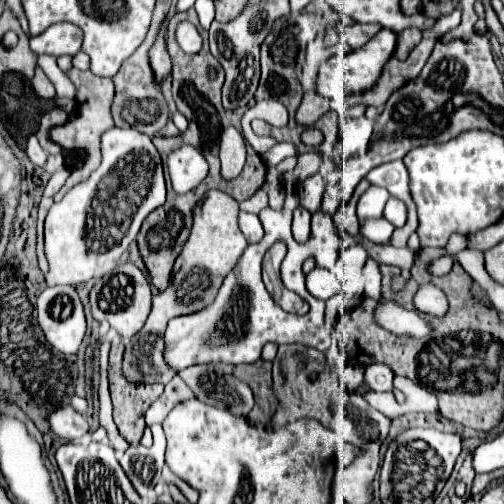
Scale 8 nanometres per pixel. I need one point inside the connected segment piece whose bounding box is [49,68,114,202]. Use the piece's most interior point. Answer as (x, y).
(94, 94)

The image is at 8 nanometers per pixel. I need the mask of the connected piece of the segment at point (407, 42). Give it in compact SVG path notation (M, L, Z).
M406 28L397 34L394 56L399 60L406 60L410 50L422 40L422 32L418 28Z

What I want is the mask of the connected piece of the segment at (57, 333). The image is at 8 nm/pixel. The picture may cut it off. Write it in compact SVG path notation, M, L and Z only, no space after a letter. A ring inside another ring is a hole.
M54 286L46 288L36 302L36 320L48 340L62 354L76 354L82 338L86 334L86 318L82 312L82 302L72 286ZM66 298L70 304L70 312L66 316L64 306ZM58 304L56 312L52 308Z

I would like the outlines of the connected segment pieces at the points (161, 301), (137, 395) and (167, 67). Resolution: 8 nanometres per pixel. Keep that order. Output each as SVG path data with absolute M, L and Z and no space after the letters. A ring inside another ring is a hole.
M208 190L198 202L192 232L174 264L174 272L182 272L182 280L172 282L164 292L160 292L160 296L154 296L156 308L160 308L160 320L190 314L214 302L222 280L236 266L248 244L238 228L238 210L238 202L220 190Z
M120 336L112 338L112 348L110 348L110 356L108 356L108 382L110 382L110 396L112 396L112 404L114 404L114 422L120 430L120 436L130 442L130 444L138 444L142 434L144 434L144 414L150 408L150 404L162 394L164 386L162 384L132 384L122 376L120 364L122 364L122 354L124 354L124 346L120 342Z
M162 22L160 26L160 32L148 52L148 62L150 62L150 68L152 68L152 74L154 74L154 80L156 82L164 82L166 76L170 76L172 72L172 60L170 60L170 54L168 54L166 45L166 22Z

